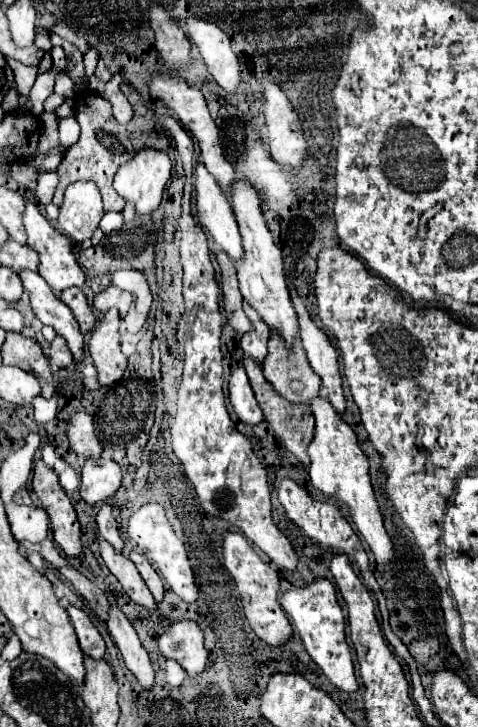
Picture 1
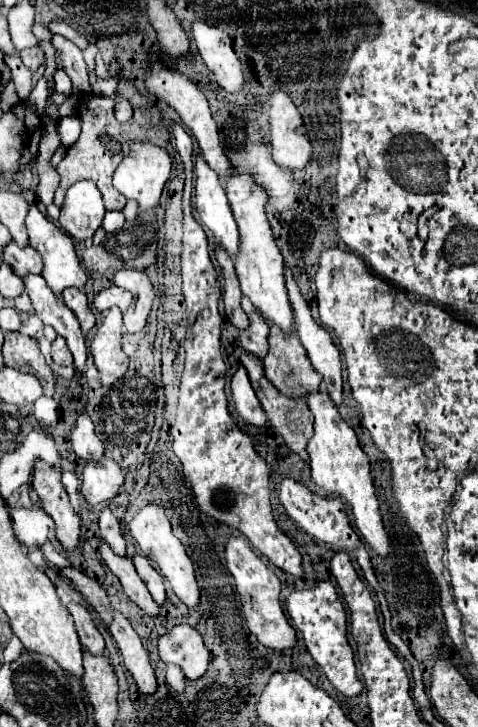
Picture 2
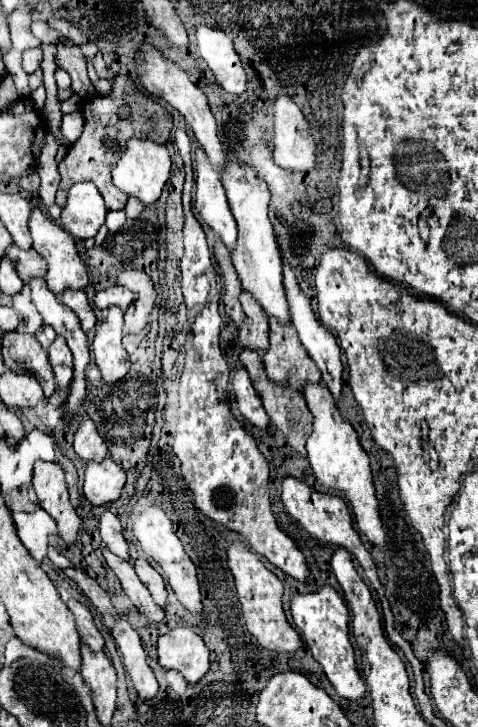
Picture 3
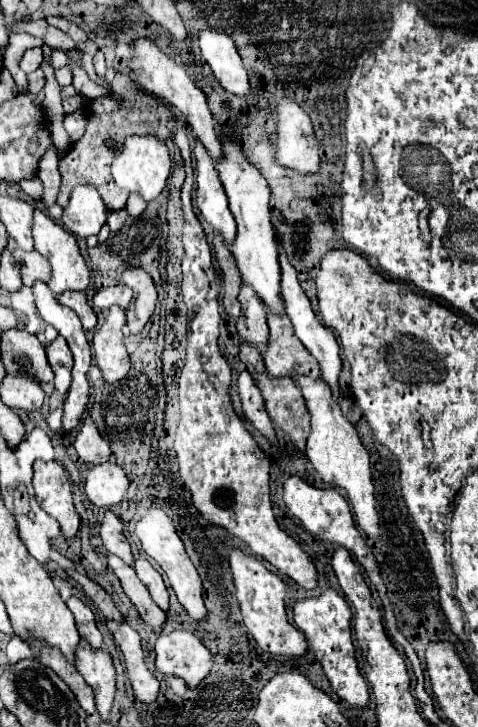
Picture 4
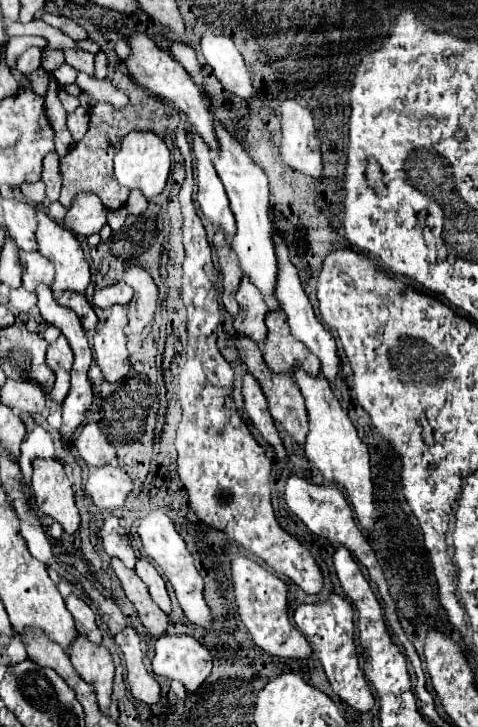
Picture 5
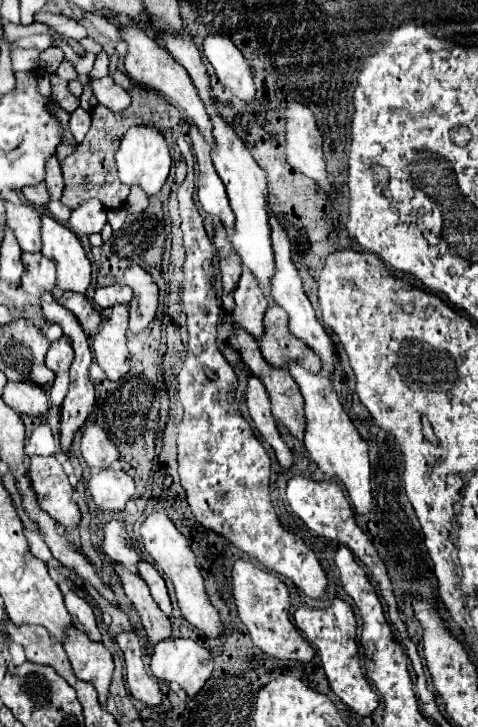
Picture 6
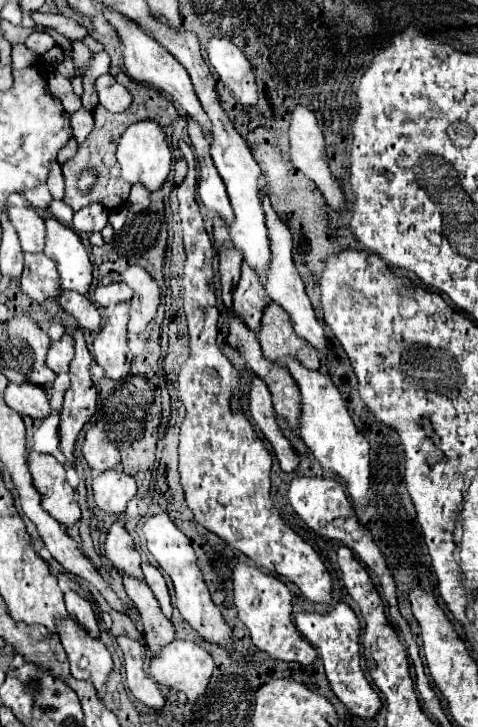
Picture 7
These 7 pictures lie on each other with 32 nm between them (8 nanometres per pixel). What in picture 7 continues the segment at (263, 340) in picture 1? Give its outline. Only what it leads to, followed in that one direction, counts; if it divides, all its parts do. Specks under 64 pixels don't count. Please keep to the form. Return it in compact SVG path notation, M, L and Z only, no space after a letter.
M246 262L242 264L242 278L234 290L234 306L232 310L242 316L242 320L246 322L246 326L254 332L258 332L260 328L260 316L264 306L270 302L256 270L252 270L252 266L248 266Z

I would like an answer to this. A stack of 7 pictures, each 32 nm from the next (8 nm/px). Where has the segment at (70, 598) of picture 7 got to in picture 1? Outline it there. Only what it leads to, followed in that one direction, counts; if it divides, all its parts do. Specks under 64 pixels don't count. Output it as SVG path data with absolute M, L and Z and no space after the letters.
M70 604L70 606L68 606L68 614L70 614L72 624L74 624L74 628L76 628L76 634L78 634L78 642L80 642L82 652L84 652L86 656L92 656L92 658L102 658L104 652L106 652L104 638L100 636L100 632L98 632L96 626L92 624L88 612Z

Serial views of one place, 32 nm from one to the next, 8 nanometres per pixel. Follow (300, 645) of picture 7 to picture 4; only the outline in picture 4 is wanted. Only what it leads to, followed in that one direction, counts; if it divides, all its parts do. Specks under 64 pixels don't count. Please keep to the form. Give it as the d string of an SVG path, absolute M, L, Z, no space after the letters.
M234 548L230 552L230 568L234 576L234 586L236 586L236 598L240 604L240 614L242 620L248 628L248 632L254 636L256 644L272 654L284 654L284 656L298 656L308 652L306 638L296 630L286 616L286 584L272 572L266 570L262 562L252 558L250 554L242 552L240 548Z

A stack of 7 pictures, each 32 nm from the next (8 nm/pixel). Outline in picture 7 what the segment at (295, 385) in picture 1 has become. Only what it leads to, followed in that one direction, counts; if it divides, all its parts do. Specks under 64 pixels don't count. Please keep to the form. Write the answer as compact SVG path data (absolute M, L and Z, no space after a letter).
M270 302L262 312L258 340L260 340L264 356L268 360L280 362L280 360L284 360L286 354L292 354L306 368L310 368L310 370L320 368L316 348L308 346L308 342L304 342L304 338L300 338L292 330L292 320L282 310L282 306L276 306L276 302Z

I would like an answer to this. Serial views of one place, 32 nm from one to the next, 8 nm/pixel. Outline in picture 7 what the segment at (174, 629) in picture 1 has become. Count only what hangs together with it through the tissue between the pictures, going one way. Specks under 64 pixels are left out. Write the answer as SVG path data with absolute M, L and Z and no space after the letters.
M174 640L172 644L164 646L160 658L152 660L150 674L154 682L158 682L158 686L166 686L176 692L182 692L188 698L188 702L194 704L198 698L204 696L210 676L212 676L212 668L214 668L214 660L206 650L202 650L190 640Z

